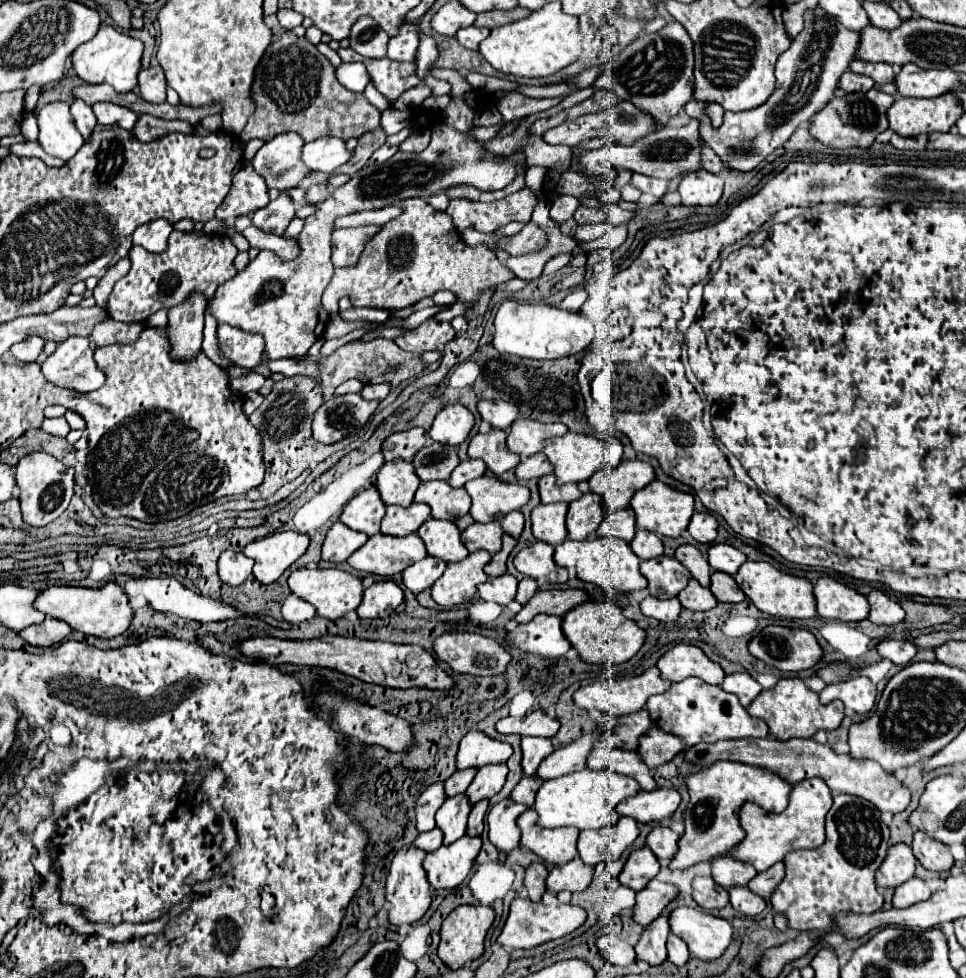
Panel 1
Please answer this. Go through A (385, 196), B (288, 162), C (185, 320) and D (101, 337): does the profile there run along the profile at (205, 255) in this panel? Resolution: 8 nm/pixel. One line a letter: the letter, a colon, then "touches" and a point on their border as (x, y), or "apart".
A: touches (220, 285)
B: apart
C: touches (188, 297)
D: touches (124, 321)

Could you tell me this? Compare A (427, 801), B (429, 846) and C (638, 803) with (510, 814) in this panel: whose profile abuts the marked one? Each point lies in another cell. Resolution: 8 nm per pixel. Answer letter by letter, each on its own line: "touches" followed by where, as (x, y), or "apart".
A: apart
B: apart
C: apart

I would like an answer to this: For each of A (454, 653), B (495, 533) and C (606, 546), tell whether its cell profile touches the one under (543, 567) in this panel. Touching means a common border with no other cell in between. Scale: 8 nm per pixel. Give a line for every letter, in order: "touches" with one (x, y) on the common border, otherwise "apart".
A: apart
B: apart
C: touches (558, 563)

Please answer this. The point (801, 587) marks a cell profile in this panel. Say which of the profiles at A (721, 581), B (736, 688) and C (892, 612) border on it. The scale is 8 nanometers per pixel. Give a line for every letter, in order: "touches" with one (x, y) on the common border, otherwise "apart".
A: touches (739, 586)
B: apart
C: apart

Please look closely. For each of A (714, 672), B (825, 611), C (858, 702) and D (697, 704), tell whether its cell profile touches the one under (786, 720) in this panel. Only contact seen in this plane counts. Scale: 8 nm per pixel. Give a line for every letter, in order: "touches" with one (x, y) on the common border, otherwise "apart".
A: apart
B: apart
C: touches (831, 701)
D: touches (759, 719)

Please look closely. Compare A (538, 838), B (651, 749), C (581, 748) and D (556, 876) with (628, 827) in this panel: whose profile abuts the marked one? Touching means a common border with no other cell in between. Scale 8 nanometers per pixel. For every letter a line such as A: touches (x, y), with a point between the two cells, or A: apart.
A: touches (576, 843)
B: apart
C: apart
D: touches (583, 862)

